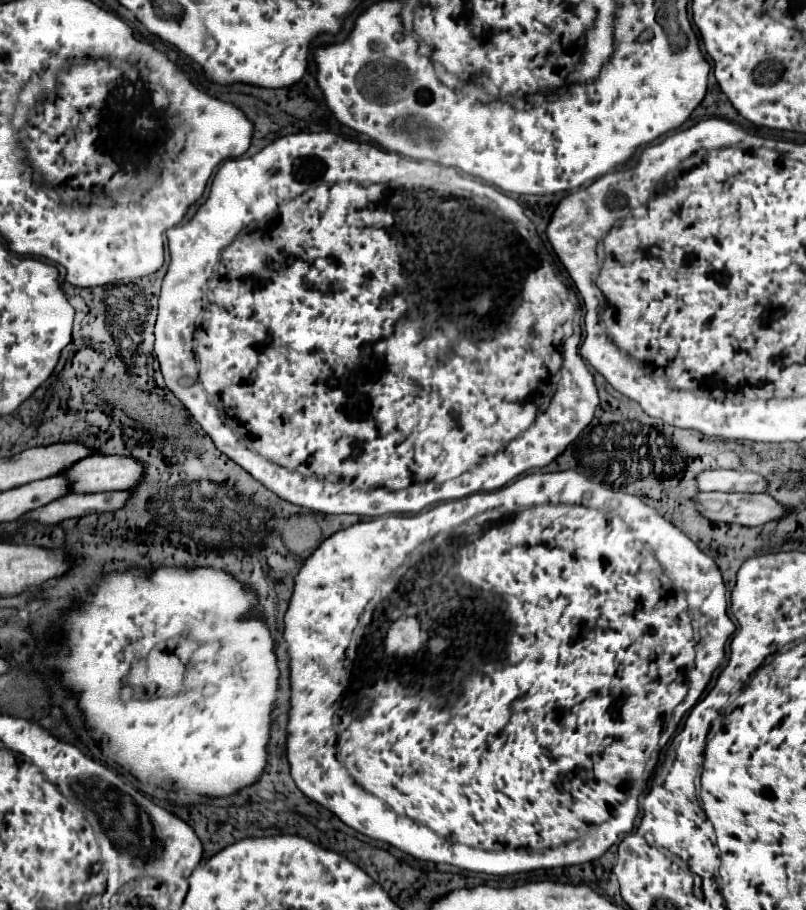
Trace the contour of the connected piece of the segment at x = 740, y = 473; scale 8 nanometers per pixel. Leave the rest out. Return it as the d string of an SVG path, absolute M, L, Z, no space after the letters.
M708 470L698 476L698 486L702 492L766 492L768 482L748 470Z

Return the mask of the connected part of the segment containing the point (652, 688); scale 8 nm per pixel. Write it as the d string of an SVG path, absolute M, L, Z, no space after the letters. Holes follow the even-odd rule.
M566 470L566 472L552 472L552 474L542 474L542 472L534 472L534 474L526 474L526 476L522 476L522 478L520 478L520 480L516 480L516 482L512 482L512 484L510 484L510 486L504 486L504 488L500 488L500 489L498 489L498 490L493 490L493 491L484 491L484 492L478 492L478 494L470 494L470 495L468 495L468 496L466 496L466 497L464 497L464 498L460 498L460 499L454 499L454 500L449 500L449 501L446 501L446 502L443 502L443 503L440 503L440 504L438 504L438 506L434 506L434 507L433 507L433 508L430 508L430 510L428 510L428 508L424 508L424 510L420 510L420 512L417 512L417 513L416 513L416 514L385 514L385 515L382 515L382 516L377 516L377 517L373 517L373 518L370 518L370 517L364 517L364 516L358 516L358 515L349 515L349 514L342 514L342 515L348 515L348 517L350 517L350 527L348 527L348 528L344 528L344 530L338 530L338 532L336 532L336 534L332 534L332 536L330 536L330 538L326 538L326 540L324 540L324 542L322 542L322 544L320 544L320 546L318 546L318 548L316 548L316 550L314 550L314 552L312 552L312 554L310 554L310 556L308 556L308 558L306 558L306 560L304 560L304 562L302 562L302 566L300 566L300 572L298 572L298 574L296 574L296 578L294 578L294 592L292 592L292 598L290 598L290 604L288 604L288 610L286 610L286 614L284 614L284 642L286 642L286 644L288 644L288 656L290 656L290 710L288 710L288 726L286 726L286 736L288 736L288 738L286 738L286 758L288 758L288 764L290 764L290 776L292 776L292 780L294 780L294 782L296 782L296 786L298 786L298 788L300 788L300 790L302 790L302 792L306 792L306 796L308 796L308 798L310 798L310 800L314 800L314 802L318 802L318 804L320 804L320 806L324 806L324 808L328 808L328 810L330 810L330 812L332 812L332 814L336 814L336 816L338 816L338 818L340 818L340 820L342 820L342 822L344 822L344 824L348 824L348 826L352 826L352 828L354 828L354 830L358 830L358 832L362 832L362 834L366 834L366 836L370 836L370 838L374 838L374 840L382 840L382 842L388 842L388 844L392 844L392 846L396 846L396 848L398 848L398 850L402 850L402 852L406 852L406 854L410 854L410 856L414 856L414 858L418 858L418 860L426 860L426 862L444 862L444 864L452 864L452 866L458 866L458 868L464 868L464 870L472 870L472 872L486 872L486 874L516 874L516 873L519 873L519 872L530 872L530 870L540 870L540 868L558 868L558 866L574 866L574 864L584 864L584 862L590 862L590 860L596 860L596 858L600 858L600 856L602 856L602 854L604 854L604 852L606 852L606 850L608 850L608 848L610 848L610 846L612 846L612 844L616 844L616 842L618 842L618 836L620 836L620 834L628 834L628 832L632 832L632 828L634 828L634 820L636 820L636 816L638 816L638 796L640 796L640 794L642 794L642 790L644 790L644 786L646 786L646 778L648 778L648 774L650 774L650 764L652 764L652 762L650 762L650 760L652 760L652 756L654 756L654 752L652 752L652 750L654 750L654 748L656 748L656 746L658 746L658 740L660 740L660 732L662 732L662 730L664 730L664 728L666 728L666 718L668 718L668 722L670 722L670 716L672 716L672 722L670 722L670 726L668 726L668 732L666 732L666 734L668 734L668 738L670 738L670 736L672 736L672 734L674 734L674 732L676 732L676 726L678 726L678 722L680 722L680 718L682 718L682 716L684 716L684 714L686 714L686 712L688 712L688 710L690 710L690 708L692 708L692 706L694 706L694 704L696 704L696 702L698 702L698 700L700 700L700 698L698 698L698 696L702 696L702 692L704 692L704 690L706 690L706 686L708 686L708 682L710 682L710 678L712 678L712 674L714 674L714 670L716 670L716 668L718 668L718 666L720 666L720 662L722 662L722 658L724 658L724 646L726 646L726 642L728 642L728 638L730 638L730 636L732 636L732 632L734 632L734 630L736 630L736 626L734 626L734 622L732 622L732 620L730 620L730 616L728 616L728 612L726 612L726 588L724 588L724 580L722 580L722 574L720 574L720 568L718 568L718 566L716 566L716 562L714 562L714 560L712 560L712 558L710 558L710 556L706 556L706 554L704 554L704 552L702 552L702 550L700 550L700 548L698 548L698 546L696 546L696 544L694 544L694 542L692 542L692 540L690 540L690 538L688 538L688 536L686 536L686 534L684 534L684 532L680 532L680 530L678 530L678 528L676 528L676 526L674 526L674 524L670 524L670 522L668 522L668 520L666 520L666 518L662 518L662 516L660 516L660 514L658 514L658 512L656 512L656 510L654 510L654 508L650 508L650 506L646 506L646 504L644 504L644 502L642 502L642 500L640 500L640 498L636 498L636 496L630 496L630 494L622 494L622 492L614 492L614 490L608 490L608 488L604 488L604 486L600 486L600 484L594 484L594 482L590 482L590 480L588 480L588 478L586 478L586 476L582 476L582 474L578 474L578 472L572 472L572 470ZM460 568L462 568L462 584L466 584L466 588L468 588L468 596L466 596L466 592L464 592L464 590L466 590L466 588L442 588L442 580L444 580L444 578L450 578L450 582L456 582L456 580L454 580L454 578L456 578L456 576L458 576L458 570L460 570ZM426 590L434 590L434 596L430 596L430 600L426 600ZM470 590L474 590L474 620L470 620ZM422 600L426 600L426 612L422 612L422 616L420 616L420 620L422 620L422 622L420 622L420 620L418 620L418 618L416 618L416 616L414 616L414 612L418 612L418 604L422 604ZM410 652L416 652L416 654L414 654L414 656L412 656L412 658L410 658L410 660L408 660L408 662L406 662L406 668L408 668L408 672L398 672L398 664L402 664L402 656L404 656L404 654L410 654ZM345 694L346 694L346 702L344 702L344 704L346 704L346 708L350 708L350 704L352 704L352 708L354 708L354 700L360 700L360 702L362 702L362 719L358 719L358 720L357 720L357 723L349 723L349 724L348 724L348 725L349 725L349 726L348 726L348 727L347 727L347 729L346 729L346 730L340 730L340 728L342 728L342 722L340 722L340 726L338 726L338 730L336 730L336 724L334 724L334 723L332 723L332 718L334 718L334 712L336 712L336 710L338 710L338 700L341 700L341 699L342 699L342 698L343 698L343 697L344 697L344 696L345 696ZM478 784L482 784L482 792L488 792L488 790L490 790L490 788L492 788L492 790L494 790L494 794L498 794L498 796L490 796L490 792L488 792L488 794L482 794L482 796L480 796L480 794L478 794Z

